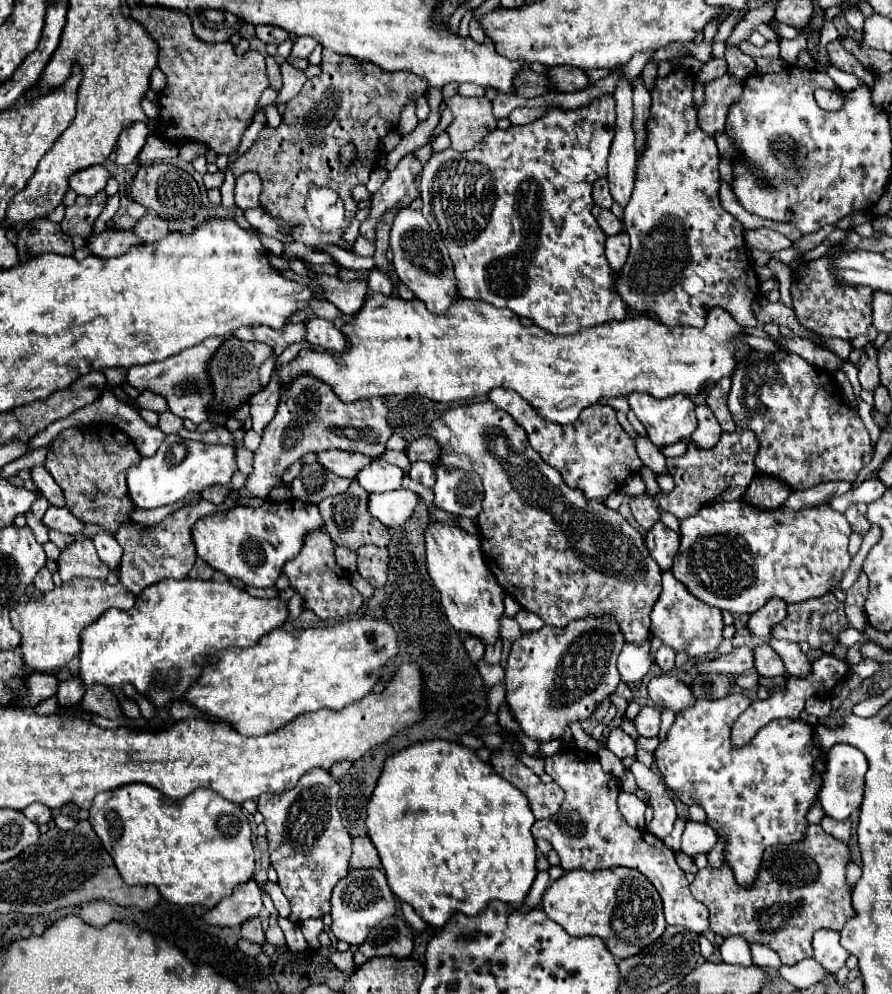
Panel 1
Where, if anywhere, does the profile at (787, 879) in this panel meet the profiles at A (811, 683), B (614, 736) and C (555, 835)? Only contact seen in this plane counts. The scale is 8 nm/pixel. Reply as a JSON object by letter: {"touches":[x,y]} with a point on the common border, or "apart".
{"A":"apart","B":"apart","C":{"touches":[701,903]}}

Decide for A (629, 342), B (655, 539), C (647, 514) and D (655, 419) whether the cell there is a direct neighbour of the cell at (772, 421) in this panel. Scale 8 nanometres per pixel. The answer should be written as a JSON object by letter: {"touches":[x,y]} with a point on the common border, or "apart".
{"A":{"touches":[738,361]},"B":"apart","C":{"touches":[758,442]},"D":"apart"}

